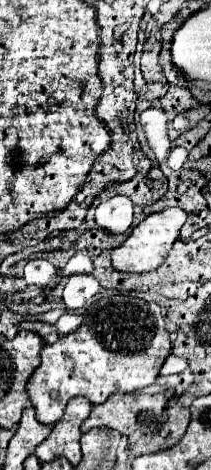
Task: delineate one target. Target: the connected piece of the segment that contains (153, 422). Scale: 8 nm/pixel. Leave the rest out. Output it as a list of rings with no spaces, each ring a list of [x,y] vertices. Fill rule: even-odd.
[[[166,391],[166,393],[158,393],[158,395],[128,395],[128,393],[118,393],[112,395],[106,403],[102,405],[94,405],[90,417],[82,423],[82,433],[94,429],[94,427],[108,427],[108,429],[116,429],[120,435],[132,435],[136,431],[140,433],[158,433],[160,427],[164,425],[164,409],[166,403],[172,399],[174,391]]]

